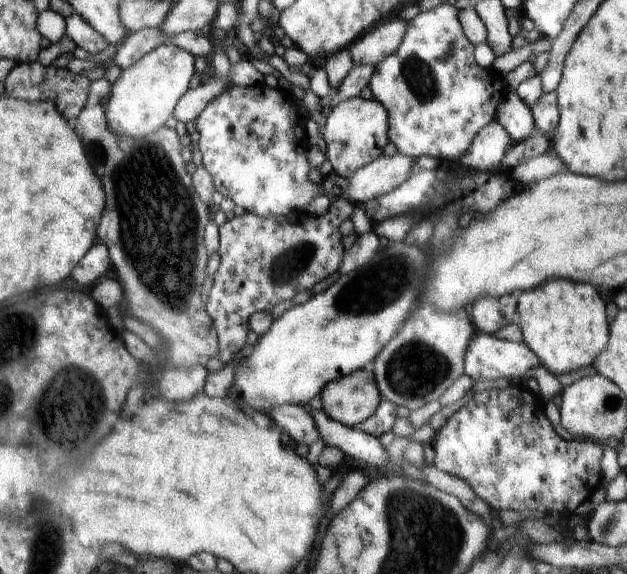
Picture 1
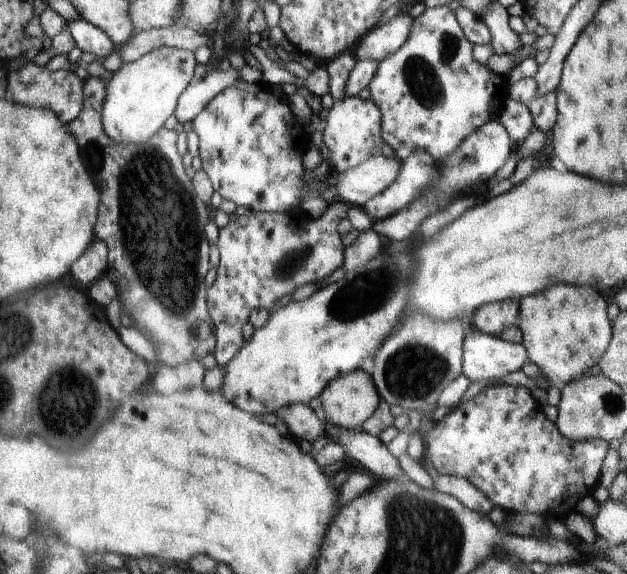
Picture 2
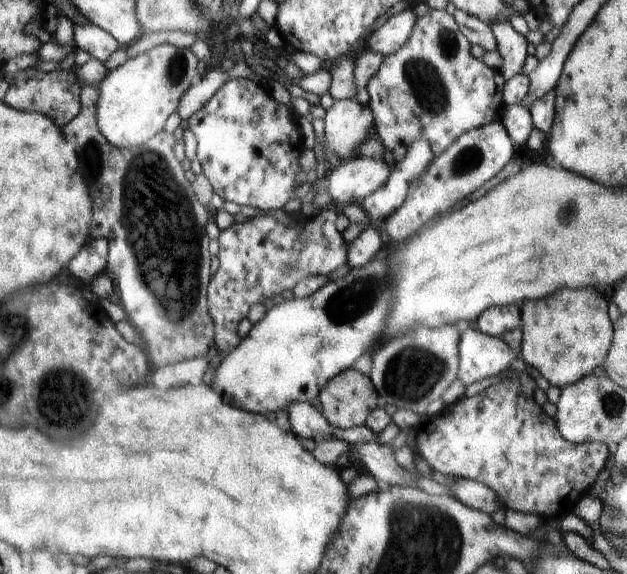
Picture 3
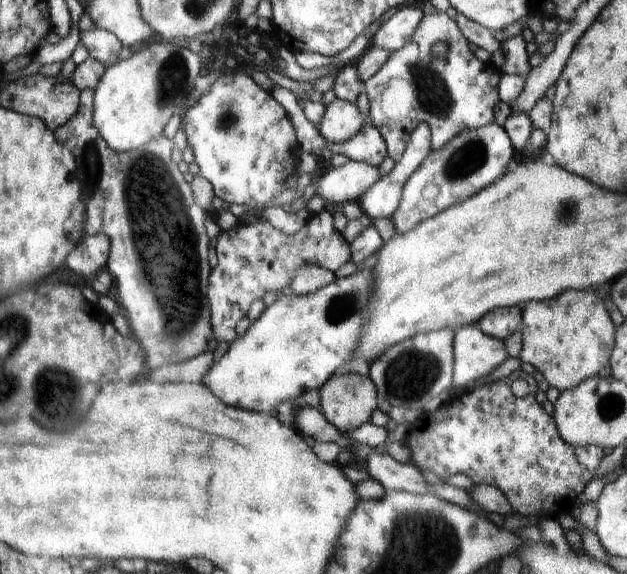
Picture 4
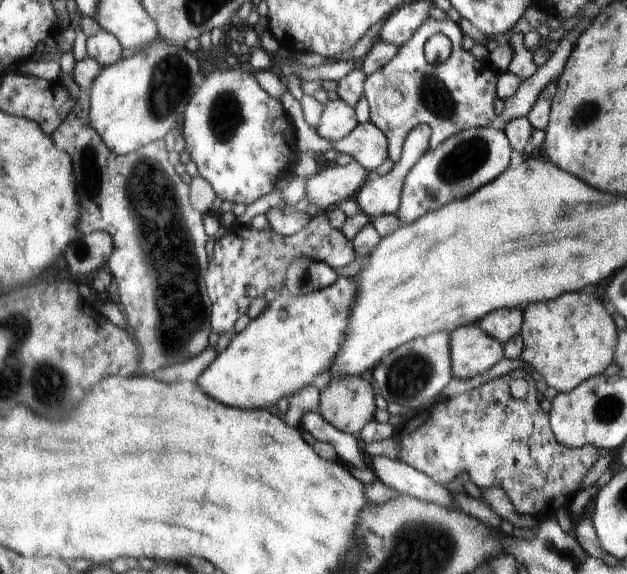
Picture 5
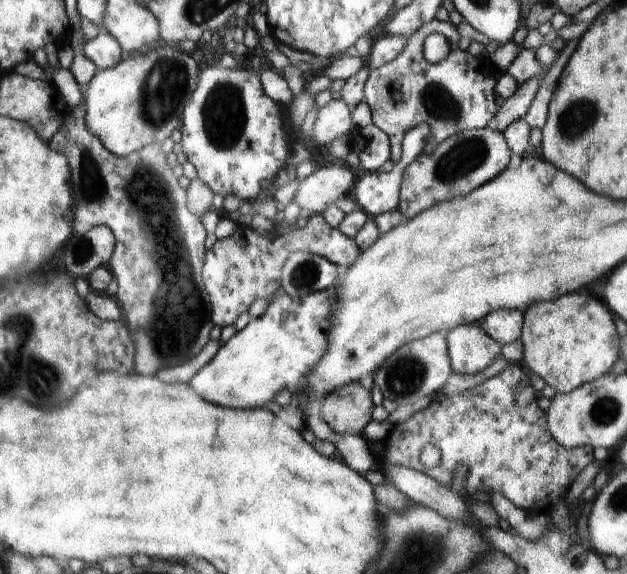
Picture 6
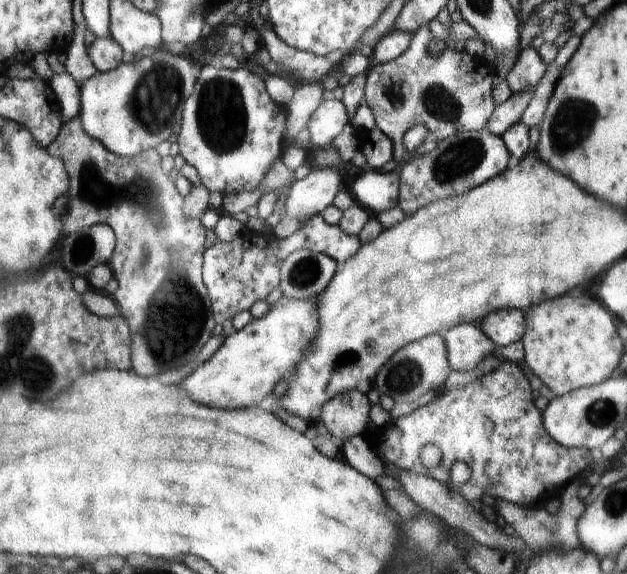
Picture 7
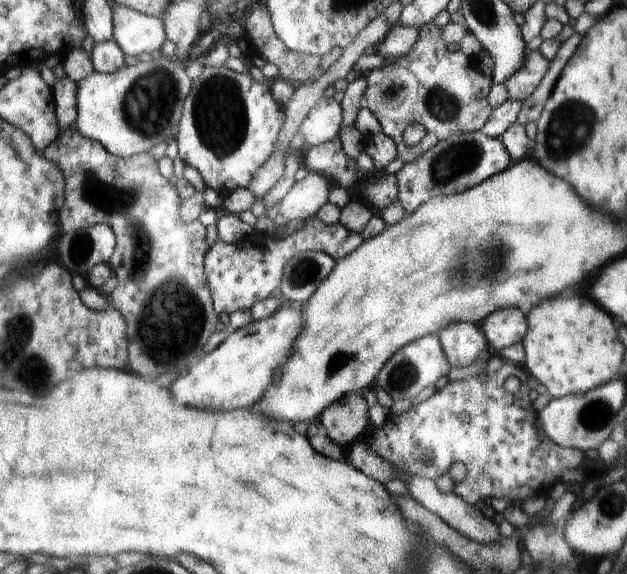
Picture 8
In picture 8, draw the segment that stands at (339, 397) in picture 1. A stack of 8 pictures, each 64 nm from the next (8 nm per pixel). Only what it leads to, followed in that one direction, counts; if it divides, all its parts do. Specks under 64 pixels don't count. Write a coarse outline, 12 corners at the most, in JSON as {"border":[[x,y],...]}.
{"border":[[346,395],[317,423],[347,449],[369,424],[367,402]]}

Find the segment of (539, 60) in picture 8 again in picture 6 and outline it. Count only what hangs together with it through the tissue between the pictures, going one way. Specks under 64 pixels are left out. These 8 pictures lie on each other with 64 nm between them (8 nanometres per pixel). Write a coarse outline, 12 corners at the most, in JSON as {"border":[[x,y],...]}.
{"border":[[519,24],[512,42],[520,52],[506,70],[519,86],[540,76],[534,50],[522,47],[529,28]]}

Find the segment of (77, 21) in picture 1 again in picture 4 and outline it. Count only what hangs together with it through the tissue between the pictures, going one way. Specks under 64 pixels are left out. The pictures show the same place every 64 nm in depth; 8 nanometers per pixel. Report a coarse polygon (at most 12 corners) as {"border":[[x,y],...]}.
{"border":[[96,27],[80,31],[79,42],[103,65],[117,61],[123,43]]}

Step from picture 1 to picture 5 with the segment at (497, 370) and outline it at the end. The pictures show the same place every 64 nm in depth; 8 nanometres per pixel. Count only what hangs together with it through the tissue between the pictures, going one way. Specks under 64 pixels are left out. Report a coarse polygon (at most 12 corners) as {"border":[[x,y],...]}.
{"border":[[478,324],[450,333],[453,377],[483,374],[504,358],[503,344]]}

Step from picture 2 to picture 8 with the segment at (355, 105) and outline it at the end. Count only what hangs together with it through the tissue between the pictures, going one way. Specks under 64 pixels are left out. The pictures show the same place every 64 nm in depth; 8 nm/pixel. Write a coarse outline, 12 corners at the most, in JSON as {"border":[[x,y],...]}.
{"border":[[323,98],[297,133],[316,147],[341,130],[341,104]]}

